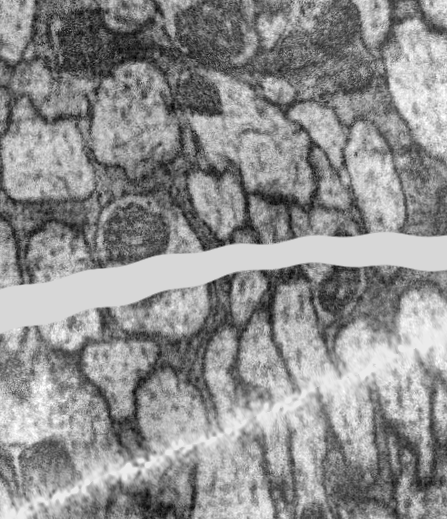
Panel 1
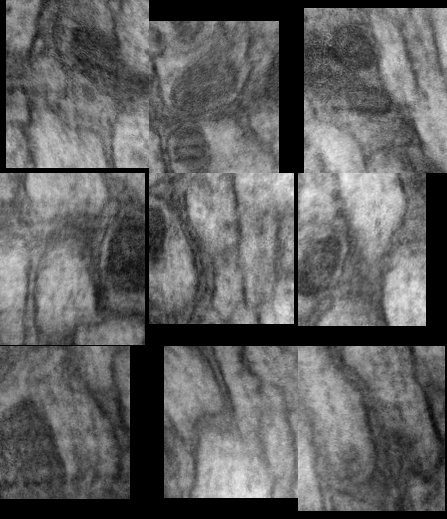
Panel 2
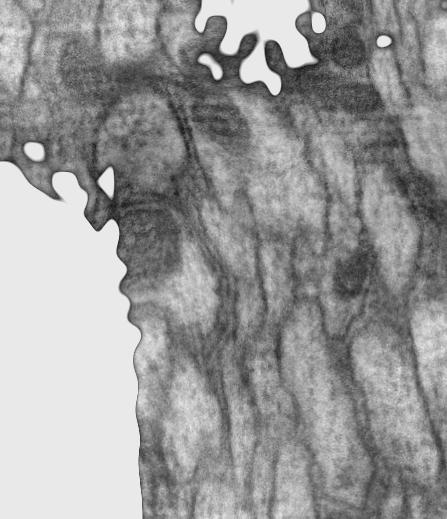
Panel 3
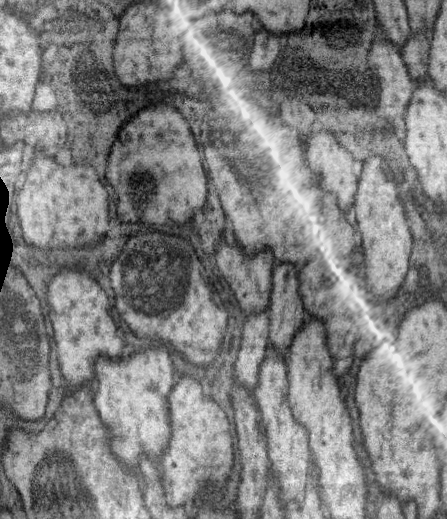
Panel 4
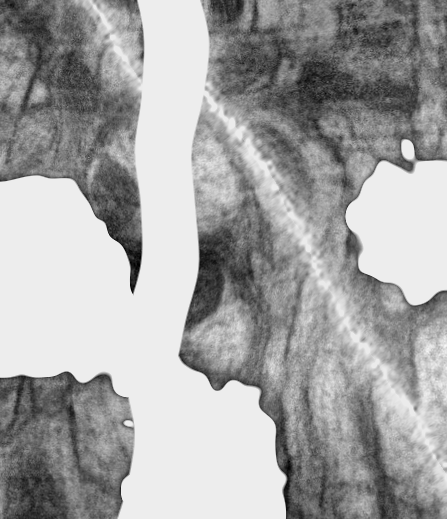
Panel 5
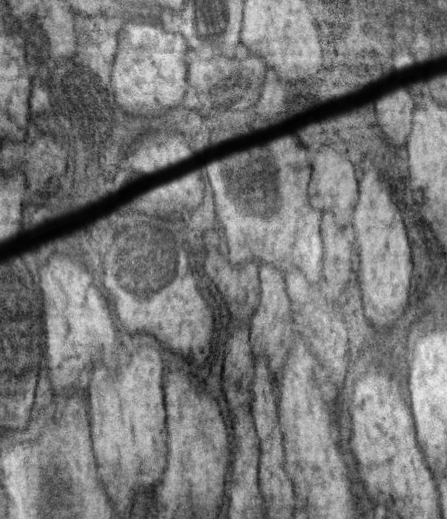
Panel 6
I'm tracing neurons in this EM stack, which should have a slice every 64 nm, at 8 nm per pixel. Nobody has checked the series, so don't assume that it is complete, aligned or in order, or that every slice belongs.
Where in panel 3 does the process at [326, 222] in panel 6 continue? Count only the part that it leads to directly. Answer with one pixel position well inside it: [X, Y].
[342, 232]

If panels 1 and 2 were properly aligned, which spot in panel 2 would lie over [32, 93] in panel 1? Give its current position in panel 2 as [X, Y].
[47, 83]

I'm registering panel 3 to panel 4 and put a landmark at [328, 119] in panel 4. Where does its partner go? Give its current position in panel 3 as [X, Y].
[334, 132]

